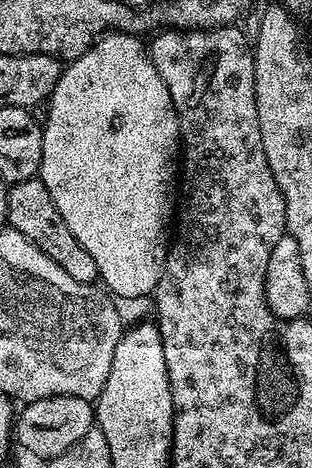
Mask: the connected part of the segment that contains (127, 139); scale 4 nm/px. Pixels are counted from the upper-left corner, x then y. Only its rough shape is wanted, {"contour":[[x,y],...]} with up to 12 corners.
{"contour":[[145,43],[63,67],[40,179],[111,297],[150,296],[178,115]]}

